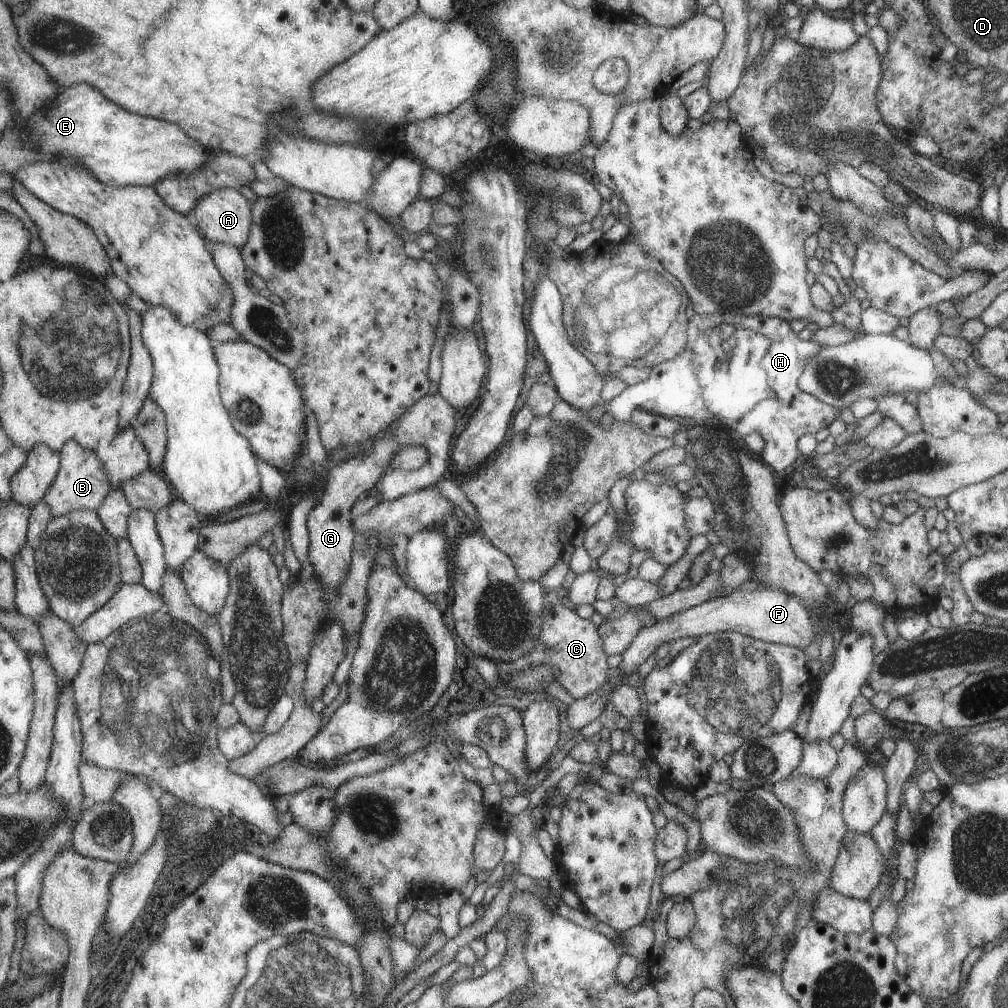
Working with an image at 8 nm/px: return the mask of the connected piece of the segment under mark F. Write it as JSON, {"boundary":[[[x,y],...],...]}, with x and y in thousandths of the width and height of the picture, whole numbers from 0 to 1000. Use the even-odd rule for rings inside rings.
{"boundary":[[[731,584],[716,592],[707,592],[699,597],[693,596],[689,601],[637,621],[624,641],[615,649],[616,657],[612,664],[619,677],[622,671],[630,667],[654,640],[679,631],[692,633],[713,626],[727,626],[760,638],[801,643],[805,637],[812,636],[813,633],[813,631],[809,631],[806,625],[803,607],[797,603],[797,599],[790,591],[777,587],[777,585],[739,586]]]}

